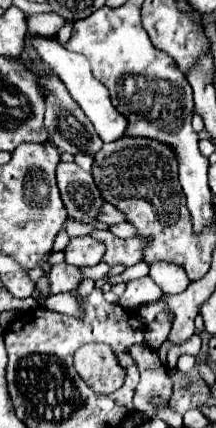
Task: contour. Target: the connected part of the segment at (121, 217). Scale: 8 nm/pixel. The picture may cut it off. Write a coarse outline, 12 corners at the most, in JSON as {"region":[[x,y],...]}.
{"region":[[106,203],[98,219],[114,225],[126,221],[120,209]]}

